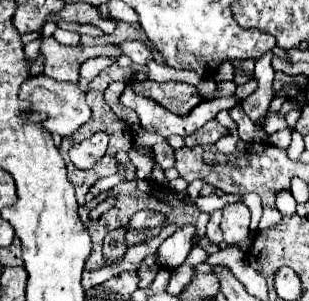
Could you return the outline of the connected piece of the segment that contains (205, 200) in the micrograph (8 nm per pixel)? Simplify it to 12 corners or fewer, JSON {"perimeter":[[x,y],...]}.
{"perimeter":[[217,195],[199,197],[195,201],[197,209],[213,213],[215,209],[223,209],[217,201],[223,199]]}

